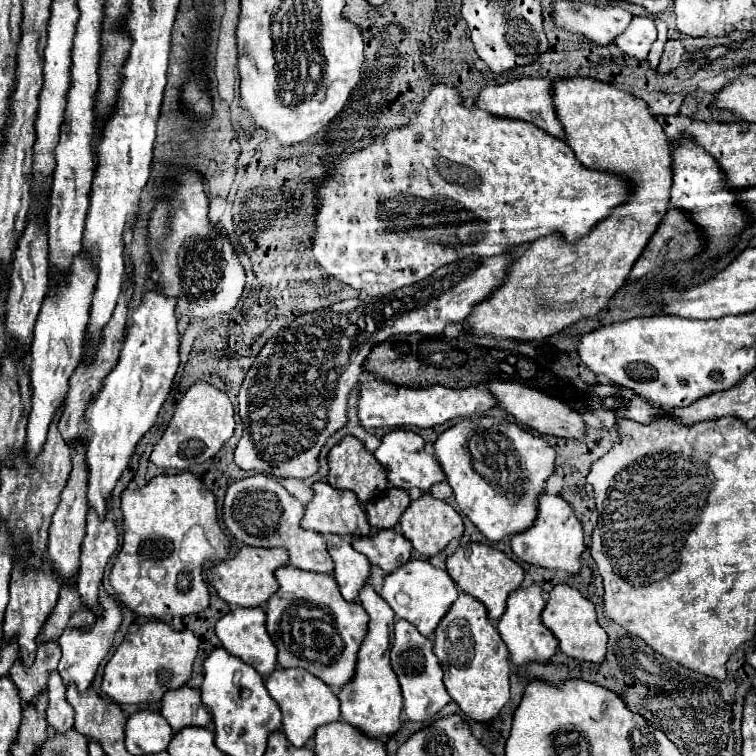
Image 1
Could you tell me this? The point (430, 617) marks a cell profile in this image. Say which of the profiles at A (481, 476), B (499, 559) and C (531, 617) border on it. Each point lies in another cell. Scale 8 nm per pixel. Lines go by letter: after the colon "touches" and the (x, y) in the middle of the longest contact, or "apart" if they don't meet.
A: apart
B: touches (452, 580)
C: apart

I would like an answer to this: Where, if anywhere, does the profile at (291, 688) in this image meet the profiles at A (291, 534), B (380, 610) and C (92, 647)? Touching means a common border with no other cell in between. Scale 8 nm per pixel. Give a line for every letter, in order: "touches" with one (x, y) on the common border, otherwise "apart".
A: apart
B: touches (339, 705)
C: apart

